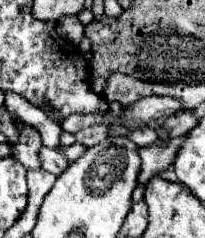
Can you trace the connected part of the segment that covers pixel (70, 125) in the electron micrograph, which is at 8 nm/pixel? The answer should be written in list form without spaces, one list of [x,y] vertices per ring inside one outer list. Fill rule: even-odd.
[[[74,114],[74,116],[64,118],[64,122],[60,122],[60,126],[62,126],[62,130],[76,134],[76,132],[80,132],[82,128],[88,128],[88,126],[92,126],[92,124],[100,124],[104,118],[106,118],[106,114],[94,114],[94,116]]]

